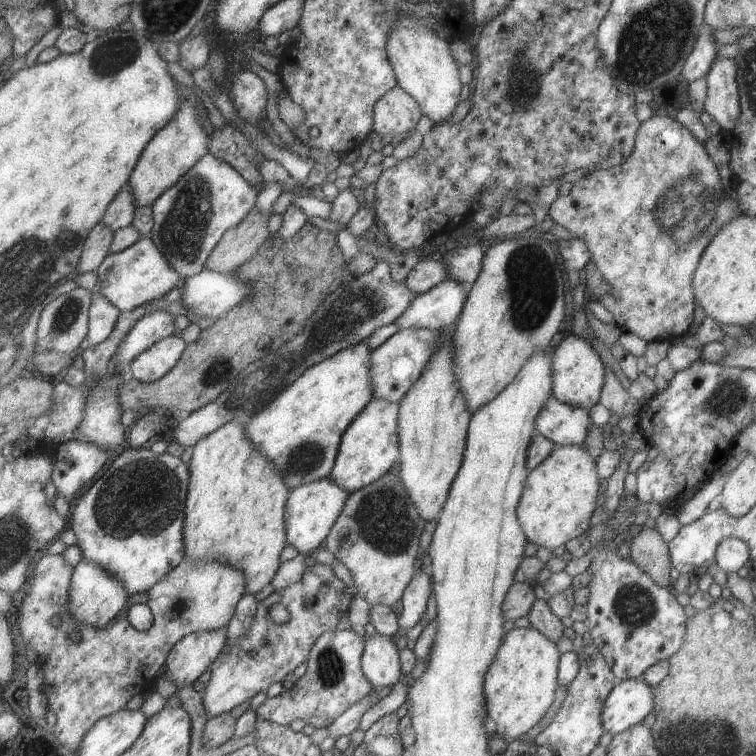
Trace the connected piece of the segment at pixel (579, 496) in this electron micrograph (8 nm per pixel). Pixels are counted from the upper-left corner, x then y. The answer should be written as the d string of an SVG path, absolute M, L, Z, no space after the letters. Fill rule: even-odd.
M583 445L555 447L533 470L528 471L523 483L516 519L526 540L536 547L543 546L552 551L586 532L589 517L596 508L597 488L596 462Z

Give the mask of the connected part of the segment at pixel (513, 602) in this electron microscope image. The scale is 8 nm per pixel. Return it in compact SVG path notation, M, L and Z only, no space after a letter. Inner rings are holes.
M513 581L505 591L500 604L501 616L504 620L515 620L526 616L536 599L533 595L532 583L518 583Z

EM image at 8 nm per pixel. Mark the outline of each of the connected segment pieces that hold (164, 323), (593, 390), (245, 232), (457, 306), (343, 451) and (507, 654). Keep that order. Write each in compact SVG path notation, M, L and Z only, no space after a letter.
M155 311L137 319L111 357L112 370L124 381L133 379L129 368L133 359L154 342L176 333L177 329L173 326L174 318L168 312Z
M574 335L565 336L552 352L550 362L552 395L559 402L589 411L598 402L606 367L585 339Z
M254 206L234 227L221 235L219 242L212 248L203 268L216 273L229 274L246 260L249 260L270 236L267 220L274 212L264 214Z
M445 279L429 290L414 295L393 324L401 329L429 329L438 331L455 326L466 294L462 285Z
M371 397L346 426L340 436L330 477L347 494L376 481L399 459L397 415L398 403Z
M531 626L513 627L503 635L482 682L484 706L493 735L507 741L525 737L527 730L543 716L558 687L559 655L555 643Z

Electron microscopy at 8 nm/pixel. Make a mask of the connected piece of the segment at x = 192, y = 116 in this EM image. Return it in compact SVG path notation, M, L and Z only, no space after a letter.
M188 99L181 102L183 107L177 107L173 116L145 143L131 171L128 184L136 206L151 205L164 190L185 174L194 162L208 152L209 138L201 125L197 108L193 108Z

